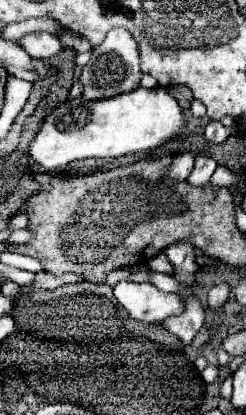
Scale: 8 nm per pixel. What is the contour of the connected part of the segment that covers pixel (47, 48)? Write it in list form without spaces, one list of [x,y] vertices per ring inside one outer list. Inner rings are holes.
[[[34,32],[34,34],[24,36],[18,42],[32,58],[52,58],[62,50],[58,36],[48,34],[48,32]]]

